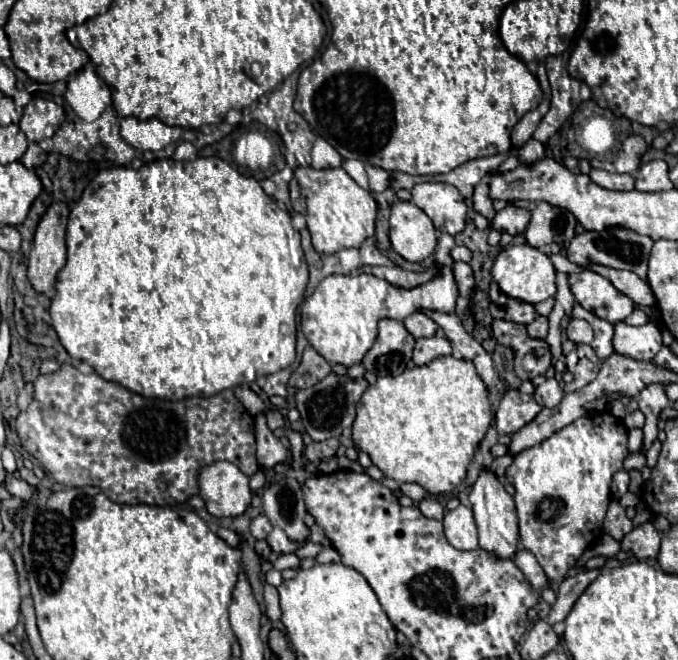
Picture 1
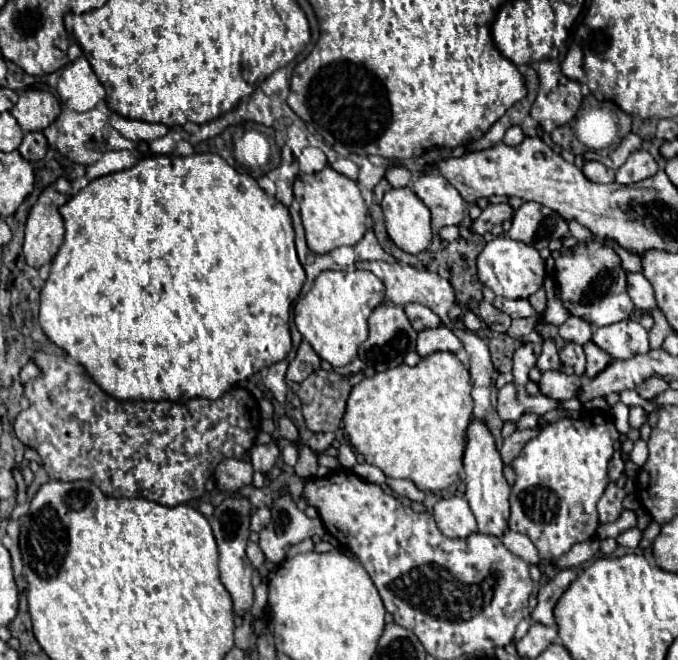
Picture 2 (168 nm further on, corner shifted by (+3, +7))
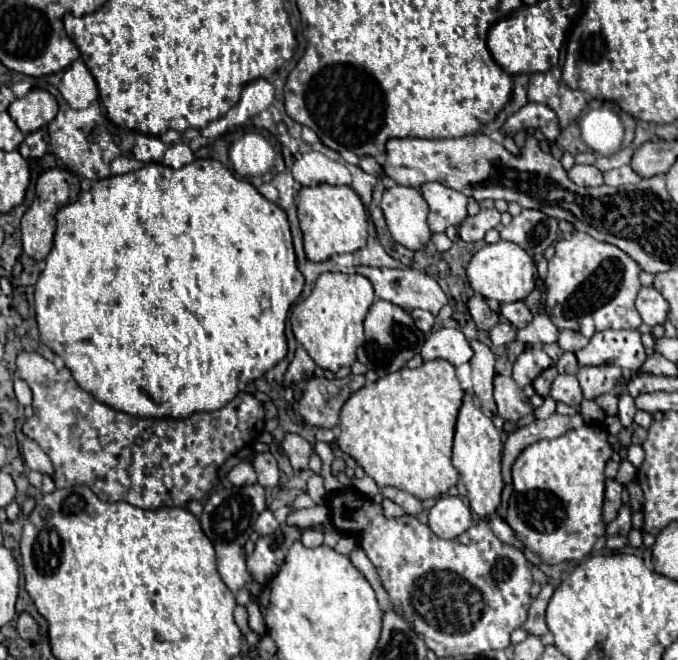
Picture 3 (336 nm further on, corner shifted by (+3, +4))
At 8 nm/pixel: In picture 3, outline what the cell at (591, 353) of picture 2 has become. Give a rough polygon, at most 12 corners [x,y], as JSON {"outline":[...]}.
{"outline":[[584,366],[578,382],[584,398],[612,392],[618,366]]}

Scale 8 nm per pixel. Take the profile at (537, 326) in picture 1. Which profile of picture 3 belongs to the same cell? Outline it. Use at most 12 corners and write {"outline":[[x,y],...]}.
{"outline":[[496,324],[490,330],[494,346],[506,346],[514,340],[512,324]]}

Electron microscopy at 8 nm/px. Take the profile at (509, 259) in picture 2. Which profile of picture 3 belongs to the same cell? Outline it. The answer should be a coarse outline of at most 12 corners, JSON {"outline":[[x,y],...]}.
{"outline":[[514,242],[486,244],[466,276],[498,302],[536,288],[536,264]]}

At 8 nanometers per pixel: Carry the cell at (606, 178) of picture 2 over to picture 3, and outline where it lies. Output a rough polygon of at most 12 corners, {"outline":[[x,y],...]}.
{"outline":[[576,164],[568,178],[578,186],[602,186],[596,166]]}

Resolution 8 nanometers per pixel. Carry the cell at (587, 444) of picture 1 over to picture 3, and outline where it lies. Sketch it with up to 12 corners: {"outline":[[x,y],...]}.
{"outline":[[604,426],[524,448],[506,522],[544,564],[606,534]]}

